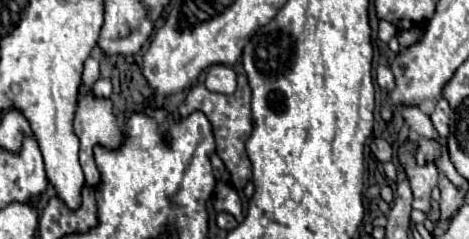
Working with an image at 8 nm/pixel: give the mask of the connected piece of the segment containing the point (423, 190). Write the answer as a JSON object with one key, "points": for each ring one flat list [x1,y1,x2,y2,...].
{"points":[[407,143,401,147,399,151,399,157,401,157,401,163,405,165,405,171,407,171,407,177,411,179,411,189,413,189,413,209,419,209,423,213,429,213,431,205,431,191,439,178,439,171,433,163,425,165,425,167,419,167,415,163,415,159,411,157,411,149,413,149,413,143]]}

